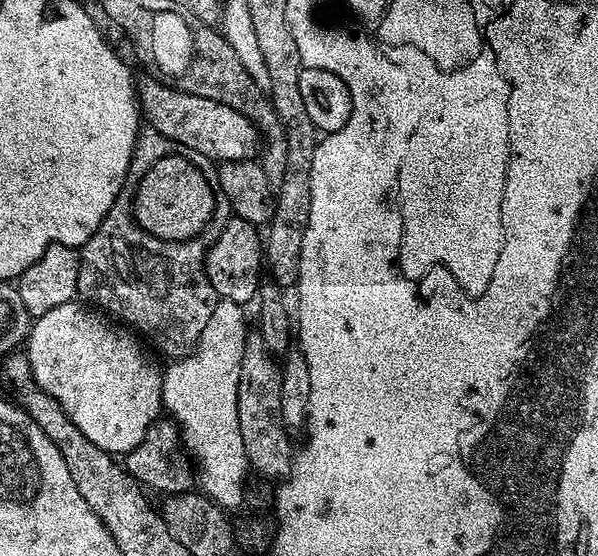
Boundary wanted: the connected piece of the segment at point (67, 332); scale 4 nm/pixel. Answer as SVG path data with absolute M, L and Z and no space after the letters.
M66 302L34 319L25 353L35 383L61 404L69 420L97 448L112 456L126 456L145 440L149 428L160 417L163 370L143 355L140 339L134 333L120 328L98 309L79 305L83 304Z

